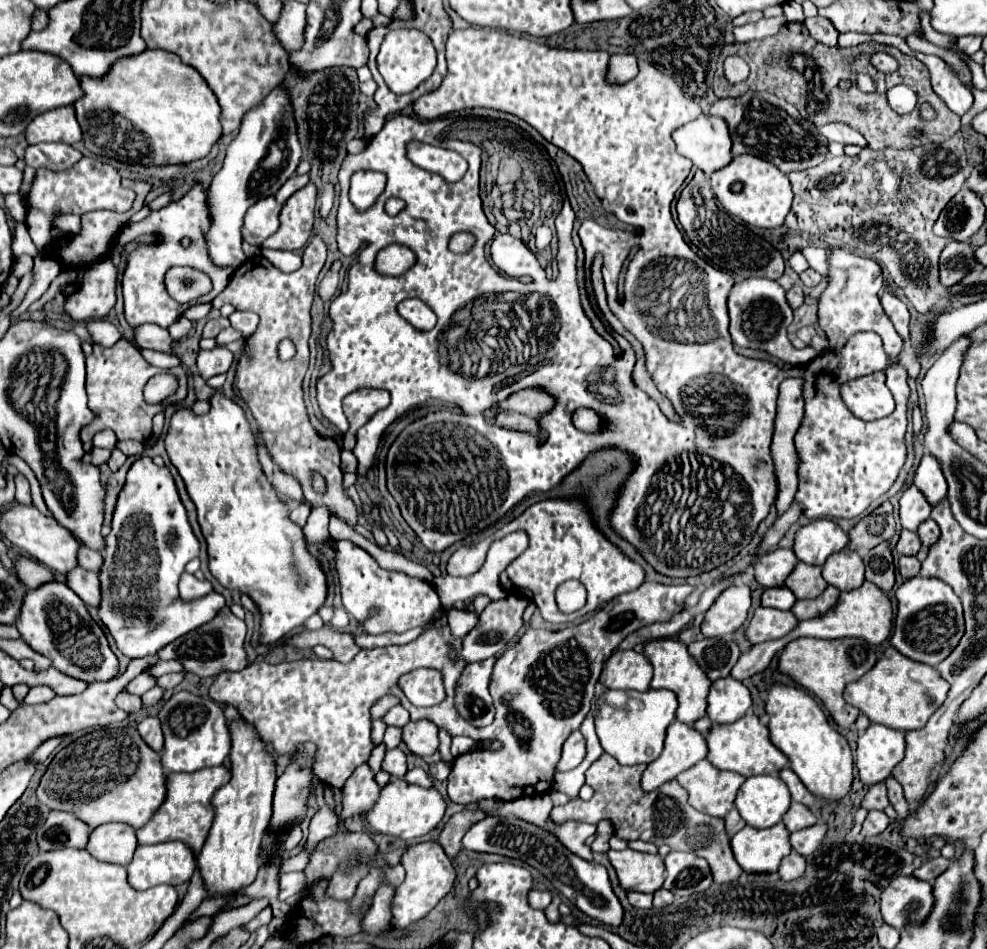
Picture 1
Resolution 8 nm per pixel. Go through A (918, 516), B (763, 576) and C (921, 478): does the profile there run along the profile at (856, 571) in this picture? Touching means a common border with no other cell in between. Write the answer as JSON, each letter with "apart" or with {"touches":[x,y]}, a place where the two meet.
{"A":"apart","B":"apart","C":"apart"}

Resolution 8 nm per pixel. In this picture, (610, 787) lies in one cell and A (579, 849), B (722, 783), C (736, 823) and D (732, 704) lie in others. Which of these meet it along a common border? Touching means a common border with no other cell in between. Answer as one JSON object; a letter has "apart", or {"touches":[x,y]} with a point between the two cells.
{"A":{"touches":[575,821]},"B":{"touches":[692,805]},"C":{"touches":[724,827]},"D":"apart"}

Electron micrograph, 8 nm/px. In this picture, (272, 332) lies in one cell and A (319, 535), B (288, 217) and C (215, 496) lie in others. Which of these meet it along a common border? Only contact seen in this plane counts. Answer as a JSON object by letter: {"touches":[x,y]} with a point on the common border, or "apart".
{"A":{"touches":[323,505]},"B":{"touches":[307,242]},"C":{"touches":[248,414]}}

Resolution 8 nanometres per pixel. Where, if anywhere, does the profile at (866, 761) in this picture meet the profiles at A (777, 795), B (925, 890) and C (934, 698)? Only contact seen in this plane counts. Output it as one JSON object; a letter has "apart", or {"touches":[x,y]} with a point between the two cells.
{"A":"apart","B":"apart","C":{"touches":[888,726]}}

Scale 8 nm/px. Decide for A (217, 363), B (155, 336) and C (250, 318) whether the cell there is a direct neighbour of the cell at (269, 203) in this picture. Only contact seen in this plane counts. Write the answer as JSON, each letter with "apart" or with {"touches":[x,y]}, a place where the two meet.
{"A":"apart","B":"apart","C":"apart"}

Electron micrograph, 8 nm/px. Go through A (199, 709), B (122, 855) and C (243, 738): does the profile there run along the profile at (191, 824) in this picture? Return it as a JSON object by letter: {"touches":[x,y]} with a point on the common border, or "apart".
{"A":{"touches":[193,771]},"B":{"touches":[136,837]},"C":{"touches":[213,811]}}

